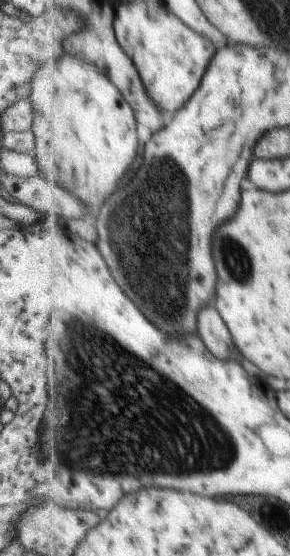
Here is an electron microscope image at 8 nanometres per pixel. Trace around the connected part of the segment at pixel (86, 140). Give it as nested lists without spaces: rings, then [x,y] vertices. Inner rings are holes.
[[[65,53],[55,63],[49,61],[36,66],[30,79],[27,99],[32,109],[29,130],[34,137],[34,148],[31,153],[38,167],[38,175],[50,182],[57,180],[61,187],[87,201],[87,205],[97,205],[99,201],[105,201],[139,155],[137,119],[133,107],[125,101],[122,90],[96,65]]]

